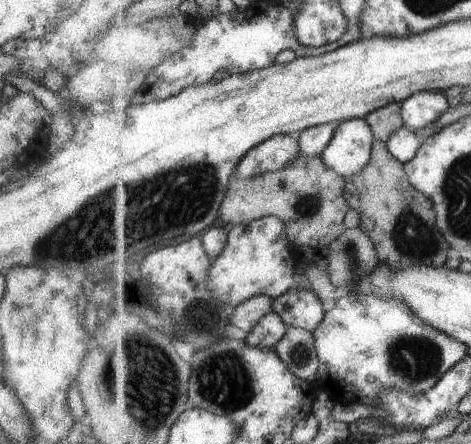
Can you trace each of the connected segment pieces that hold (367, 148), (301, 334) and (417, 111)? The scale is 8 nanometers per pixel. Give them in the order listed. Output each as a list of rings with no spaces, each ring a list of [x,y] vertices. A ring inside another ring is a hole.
[[[366,119],[343,121],[321,157],[329,168],[347,177],[368,166],[375,142],[376,136]]]
[[[289,327],[285,338],[276,346],[277,354],[300,379],[317,384],[319,359],[312,332]]]
[[[425,91],[405,99],[402,102],[401,114],[406,126],[415,130],[431,126],[449,110],[450,106],[447,94]]]

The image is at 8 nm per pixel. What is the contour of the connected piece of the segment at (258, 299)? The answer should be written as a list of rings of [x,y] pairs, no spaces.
[[[259,295],[246,300],[231,312],[234,326],[249,334],[260,320],[274,312],[274,299],[267,295]]]

